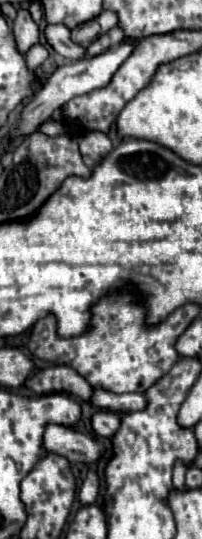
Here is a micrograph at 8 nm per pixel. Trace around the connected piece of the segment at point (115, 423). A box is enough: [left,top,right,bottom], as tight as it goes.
[92,412,122,438]

